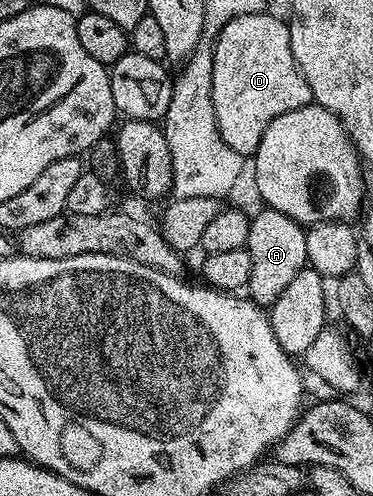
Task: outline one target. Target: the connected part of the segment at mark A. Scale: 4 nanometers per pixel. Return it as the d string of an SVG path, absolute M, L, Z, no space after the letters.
M260 209L251 216L246 250L250 253L252 264L246 295L253 303L271 305L282 293L282 289L286 289L286 285L290 285L290 281L294 281L294 277L305 270L308 254L304 232L305 228L286 217L286 213Z

